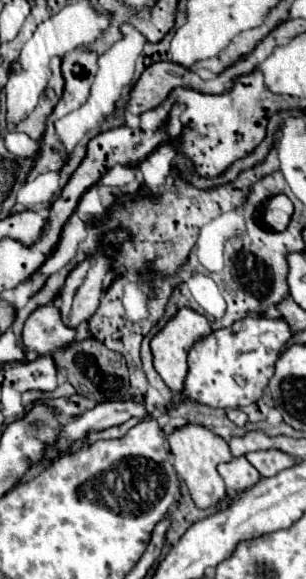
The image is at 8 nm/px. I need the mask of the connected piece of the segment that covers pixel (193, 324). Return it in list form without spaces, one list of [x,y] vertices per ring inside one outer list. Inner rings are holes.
[[[179,309],[177,315],[165,325],[165,329],[161,329],[153,341],[151,341],[151,351],[153,351],[153,363],[155,369],[159,373],[159,377],[165,381],[165,385],[171,391],[183,391],[183,381],[187,377],[187,353],[193,347],[193,343],[201,341],[203,337],[207,337],[211,333],[211,325],[209,321],[195,313],[193,309]]]

